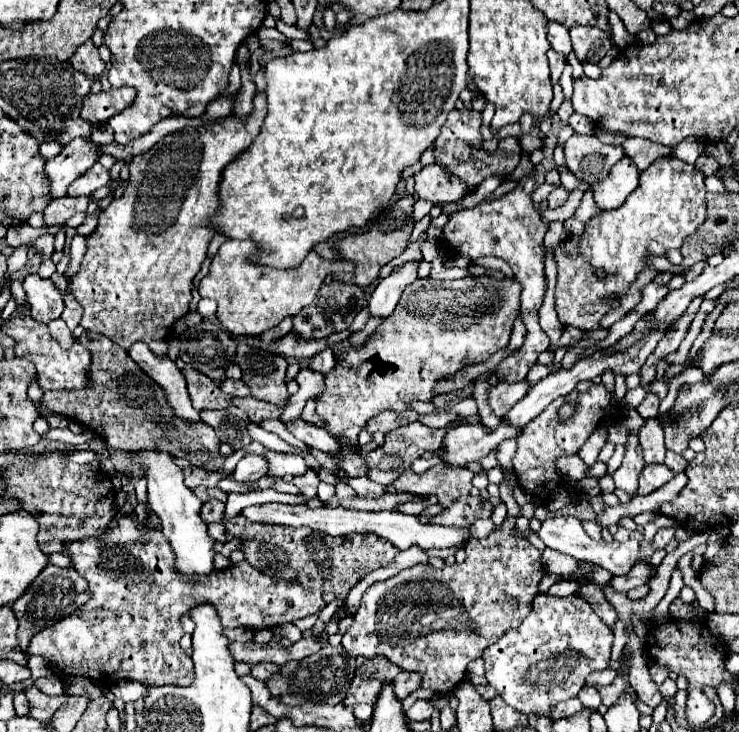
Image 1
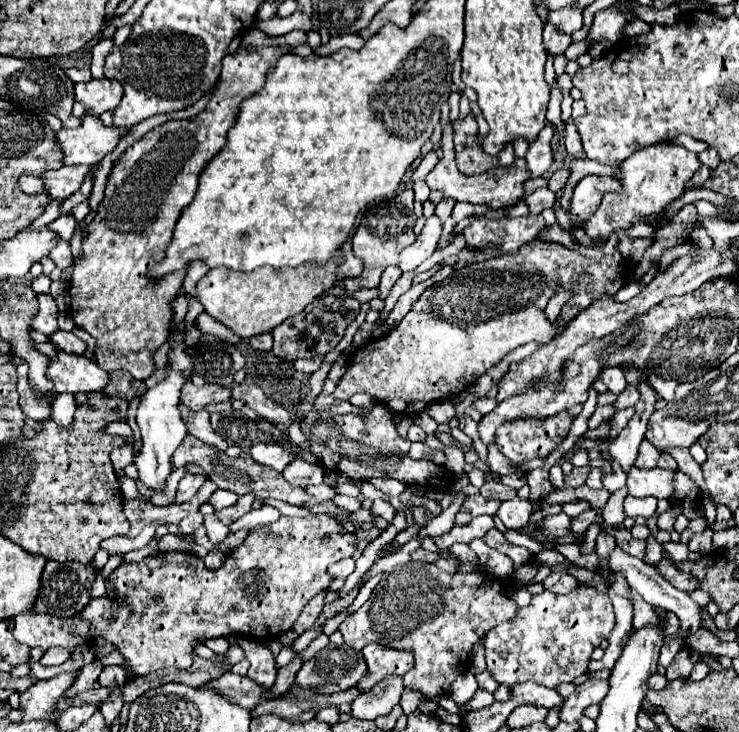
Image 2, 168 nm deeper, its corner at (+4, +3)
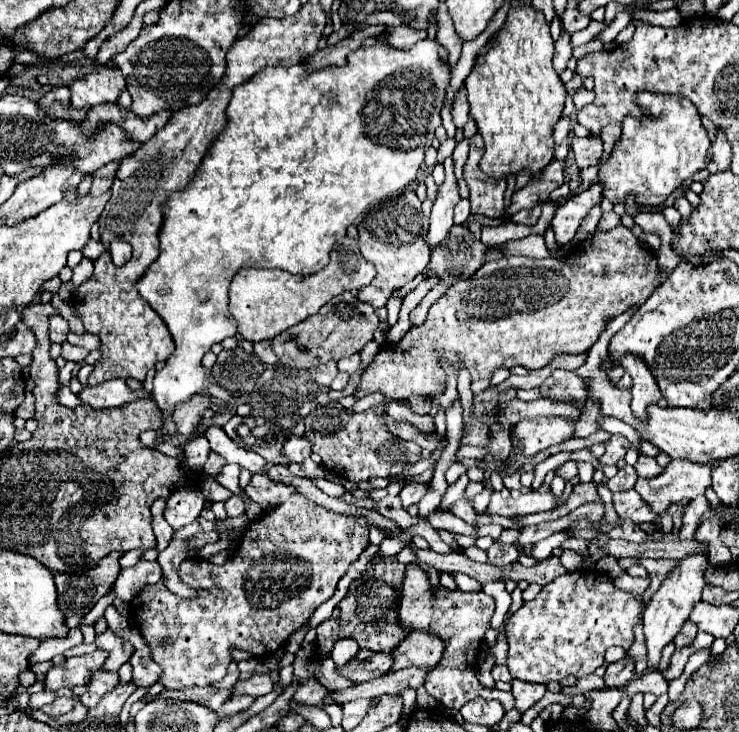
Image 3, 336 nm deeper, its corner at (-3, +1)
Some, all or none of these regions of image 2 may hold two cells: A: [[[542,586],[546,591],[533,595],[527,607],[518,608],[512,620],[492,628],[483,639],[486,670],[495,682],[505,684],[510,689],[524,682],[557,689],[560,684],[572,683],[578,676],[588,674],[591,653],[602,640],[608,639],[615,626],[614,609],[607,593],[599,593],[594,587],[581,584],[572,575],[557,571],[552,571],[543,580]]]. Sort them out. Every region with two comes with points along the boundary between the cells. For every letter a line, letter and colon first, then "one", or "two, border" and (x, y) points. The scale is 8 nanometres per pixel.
A: two, border (581, 584), (575, 590), (568, 593), (555, 593), (548, 589), (546, 590)

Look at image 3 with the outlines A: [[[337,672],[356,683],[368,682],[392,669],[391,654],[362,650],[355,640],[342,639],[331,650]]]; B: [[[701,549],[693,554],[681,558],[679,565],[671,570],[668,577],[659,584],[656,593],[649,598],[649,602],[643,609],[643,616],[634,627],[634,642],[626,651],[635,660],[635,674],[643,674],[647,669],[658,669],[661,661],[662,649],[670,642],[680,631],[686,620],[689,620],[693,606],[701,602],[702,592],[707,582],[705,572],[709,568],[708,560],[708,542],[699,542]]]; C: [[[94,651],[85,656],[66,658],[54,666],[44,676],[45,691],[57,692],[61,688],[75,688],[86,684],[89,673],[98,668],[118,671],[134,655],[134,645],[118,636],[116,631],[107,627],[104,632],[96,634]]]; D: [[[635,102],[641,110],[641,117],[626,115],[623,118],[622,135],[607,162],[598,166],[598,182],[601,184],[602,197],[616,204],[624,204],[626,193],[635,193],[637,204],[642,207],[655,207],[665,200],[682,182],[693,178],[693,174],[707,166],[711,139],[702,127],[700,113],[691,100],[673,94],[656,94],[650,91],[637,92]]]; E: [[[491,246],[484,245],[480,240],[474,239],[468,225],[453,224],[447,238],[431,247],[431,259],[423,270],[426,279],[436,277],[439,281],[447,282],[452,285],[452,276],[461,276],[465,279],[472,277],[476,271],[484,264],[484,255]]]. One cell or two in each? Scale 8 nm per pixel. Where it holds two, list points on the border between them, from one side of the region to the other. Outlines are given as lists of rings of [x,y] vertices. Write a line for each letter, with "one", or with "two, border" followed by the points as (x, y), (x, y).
A: two, border (361, 649), (349, 662), (341, 667), (337, 667)
B: two, border (641, 619), (644, 645), (647, 649), (646, 666), (648, 668)
C: two, border (94, 648), (100, 647), (108, 652), (107, 658), (101, 667)
D: one
E: one

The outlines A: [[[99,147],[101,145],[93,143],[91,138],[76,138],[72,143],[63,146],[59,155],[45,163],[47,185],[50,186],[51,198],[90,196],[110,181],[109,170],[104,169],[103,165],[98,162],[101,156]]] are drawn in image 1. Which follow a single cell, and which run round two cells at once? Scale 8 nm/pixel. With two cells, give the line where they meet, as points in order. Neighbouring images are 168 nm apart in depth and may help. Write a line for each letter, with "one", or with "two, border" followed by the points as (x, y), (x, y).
A: two, border (98, 162), (95, 162), (83, 172), (67, 188), (66, 195)

